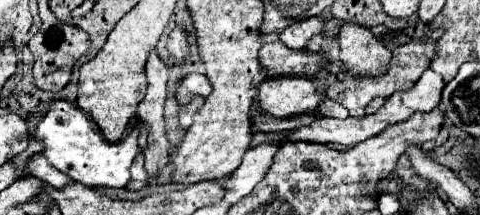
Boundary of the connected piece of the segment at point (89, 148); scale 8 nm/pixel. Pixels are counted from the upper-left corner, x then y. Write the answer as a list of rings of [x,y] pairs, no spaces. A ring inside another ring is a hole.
[[[55,101],[51,105],[35,137],[43,141],[45,149],[41,155],[45,155],[53,167],[87,187],[125,187],[131,179],[131,163],[143,153],[143,147],[139,147],[139,127],[121,139],[121,143],[109,143],[101,137],[97,125],[69,101]]]

